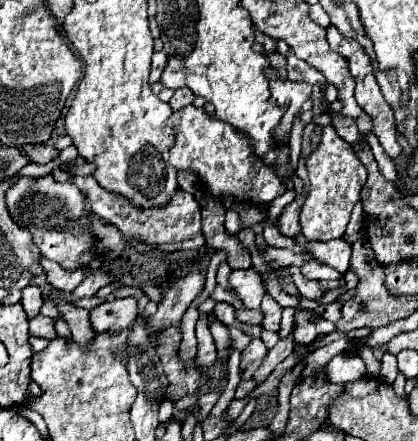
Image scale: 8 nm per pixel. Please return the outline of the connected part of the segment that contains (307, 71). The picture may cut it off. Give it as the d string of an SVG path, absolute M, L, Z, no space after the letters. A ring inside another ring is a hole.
M292 49L288 51L286 61L288 61L288 77L290 77L292 81L306 81L306 83L310 83L310 85L322 83L322 85L326 87L324 77L322 77L314 67L310 67L306 61L300 61L300 59L294 55Z

